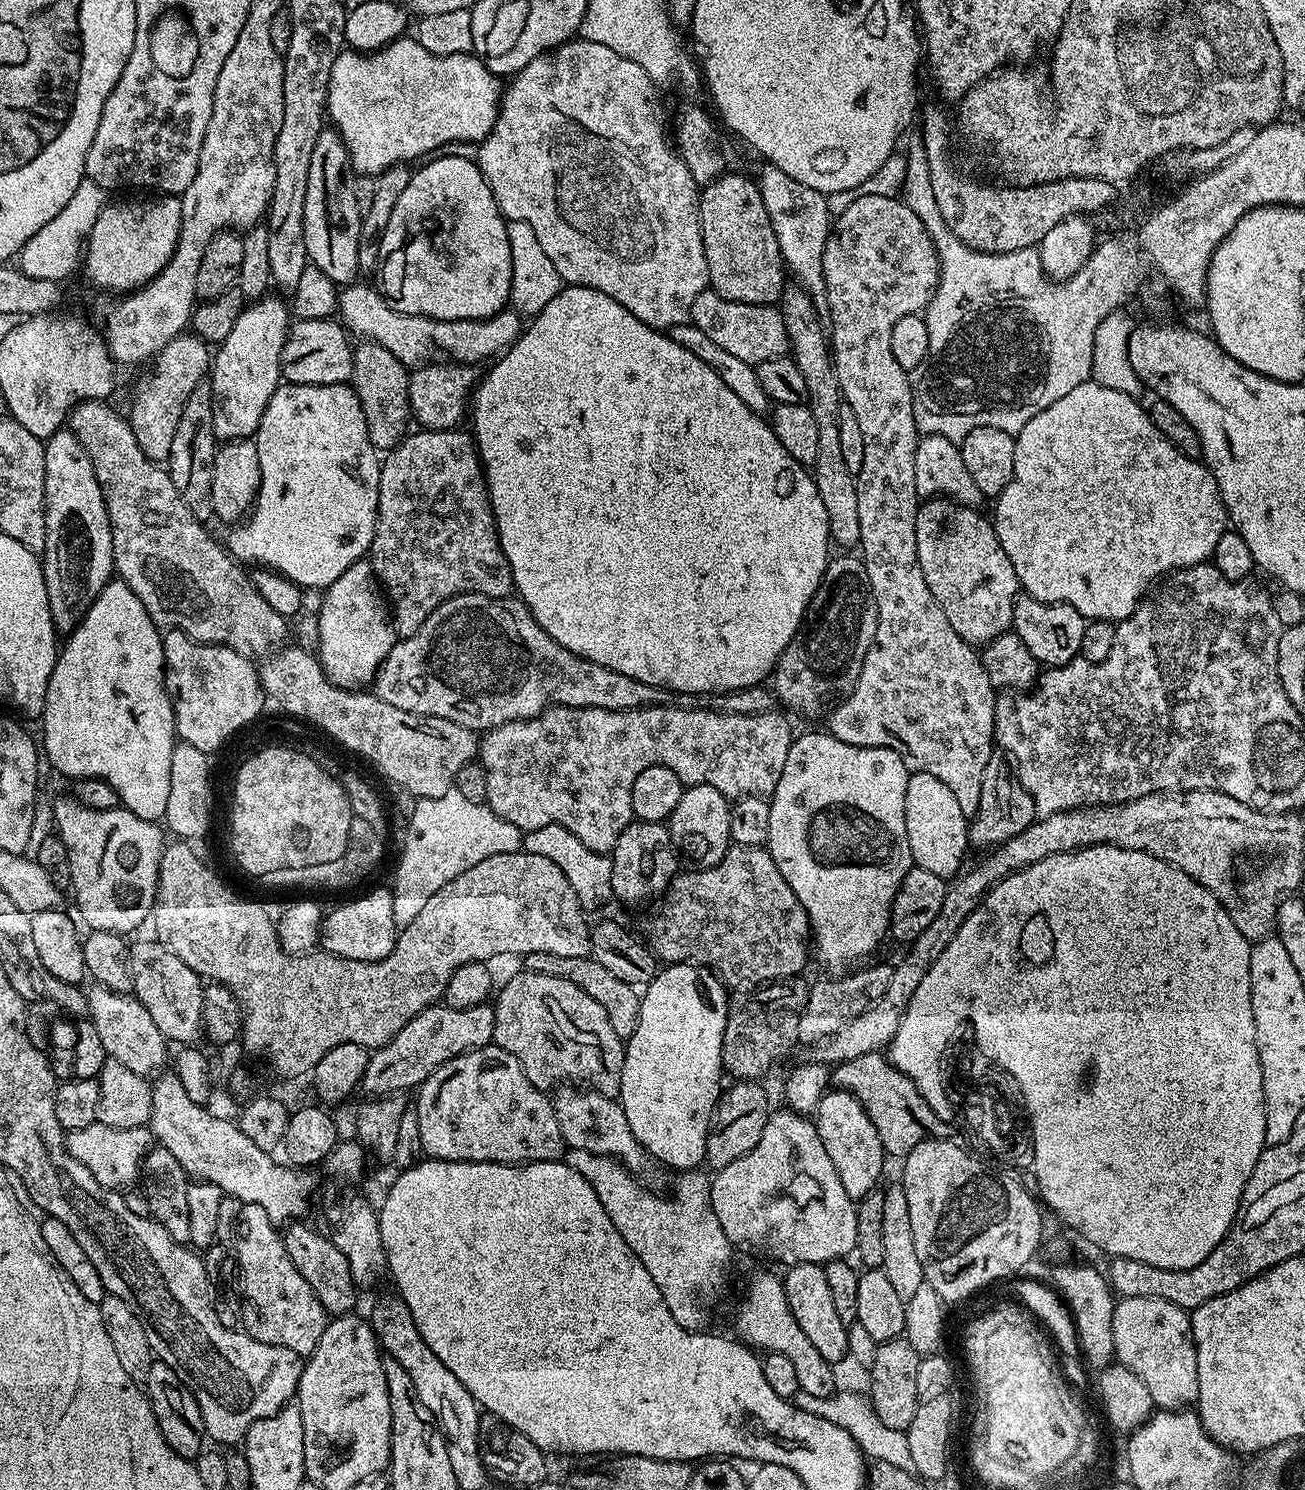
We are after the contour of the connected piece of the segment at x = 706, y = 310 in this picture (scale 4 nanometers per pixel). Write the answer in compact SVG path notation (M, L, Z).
M706 290L694 298L692 319L690 321L702 334L710 337L710 342L722 346L734 354L734 358L742 358L742 362L758 365L770 358L778 358L789 351L786 326L782 322L779 311L766 304L743 304L722 298L722 294Z

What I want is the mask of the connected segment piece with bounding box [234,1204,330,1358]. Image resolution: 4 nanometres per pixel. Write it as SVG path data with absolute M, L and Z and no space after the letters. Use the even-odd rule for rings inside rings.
M241 1204L236 1224L236 1247L234 1256L240 1263L240 1284L244 1287L242 1296L242 1328L258 1342L266 1342L274 1346L286 1346L294 1350L302 1358L312 1355L318 1346L318 1338L322 1338L322 1330L326 1330L330 1319L322 1302L310 1290L310 1282L298 1274L294 1262L290 1262L290 1254L286 1254L284 1237L281 1229L257 1204Z

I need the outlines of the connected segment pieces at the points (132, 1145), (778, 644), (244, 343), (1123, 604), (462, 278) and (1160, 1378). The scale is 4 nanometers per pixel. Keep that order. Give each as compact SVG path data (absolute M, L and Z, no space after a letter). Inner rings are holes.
M99 1122L69 1131L66 1143L69 1154L82 1162L103 1188L113 1190L131 1189L132 1183L141 1179L144 1157L150 1151L150 1136L144 1128L115 1128Z
M569 284L561 287L560 293L550 298L550 302L546 302L542 311L537 316L531 317L529 324L532 325L529 328L527 325L521 331L516 343L493 363L497 364L485 376L483 373L470 401L470 420L472 416L470 431L475 439L476 448L480 451L480 464L484 467L484 474L488 481L488 497L496 519L496 532L500 536L504 557L508 559L508 565L512 571L515 595L523 600L527 608L532 611L532 616L538 622L538 626L542 626L542 630L546 630L546 634L550 634L554 642L558 642L574 655L581 656L583 660L589 660L598 666L614 670L618 674L626 674L630 678L638 678L638 682L665 688L673 694L679 694L679 692L723 694L763 685L764 679L767 676L769 679L775 673L778 658L786 650L786 646L794 638L800 625L804 623L808 603L814 598L830 559L828 516L822 504L822 497L818 494L818 486L813 480L813 473L805 465L790 458L790 454L786 454L786 446L778 442L771 423L761 413L750 410L750 406L746 406L746 402L742 402L742 398L738 398L738 394L734 394L734 390L730 390L730 386L722 382L719 374L710 366L706 366L706 362L702 362L702 358L694 358L694 354L690 354L690 350L686 350L683 346L678 346L678 342L674 342L671 335L634 318L634 314L630 314L630 310L622 306L622 302L614 302L610 294L602 294L602 290L594 290L590 286Z
M273 294L249 303L244 312L234 322L234 330L226 334L226 338L218 345L214 352L214 359L210 364L210 383L212 385L212 401L214 402L214 434L217 441L227 442L230 440L247 440L255 437L258 426L262 422L262 414L274 394L274 390L282 383L282 346L288 337L290 327L289 305L283 304Z
M1095 379L1088 380L1082 386L1074 386L1074 390L1070 390L1070 394L1058 398L1058 402L1046 406L1046 410L1034 414L1034 418L1030 418L1030 422L1026 422L1026 426L1022 426L1022 430L1015 433L1016 445L1014 446L1014 474L1012 475L1012 481L1008 483L1006 490L1002 490L1002 494L995 497L994 500L994 504L996 504L994 527L998 534L998 542L1002 542L1002 550L1006 550L1006 558L1010 558L1010 562L1014 566L1014 574L1020 579L1021 589L1023 589L1027 595L1038 598L1047 604L1069 604L1070 606L1074 606L1074 610L1078 610L1078 614L1082 614L1085 621L1110 620L1119 622L1125 620L1125 618L1139 606L1140 601L1144 599L1149 589L1161 578L1175 572L1178 568L1189 568L1195 564L1211 561L1218 546L1218 538L1222 538L1222 534L1229 531L1230 528L1228 508L1224 505L1224 499L1218 490L1218 482L1214 478L1212 471L1209 470L1208 465L1201 462L1197 457L1188 456L1182 450L1178 450L1178 446L1174 446L1174 442L1167 440L1162 434L1162 430L1158 430L1158 426L1154 426L1149 409L1147 407L1143 408L1143 406L1139 404L1140 402L1137 397L1131 396L1130 394L1122 394L1122 390L1110 390L1110 386L1097 384Z
M439 156L432 158L437 158L437 160L429 159L424 162L429 162L429 164L421 163L419 165L421 168L417 167L413 171L410 186L406 186L406 190L402 190L402 198L398 198L398 206L394 206L394 210L390 214L390 222L386 222L386 230L378 245L381 284L379 287L382 289L382 295L387 300L388 305L402 314L423 316L427 312L444 310L443 315L451 319L485 320L494 314L505 311L512 298L512 254L510 252L510 238L508 237L508 221L500 213L498 202L475 159L467 160L464 156Z
M1126 1296L1117 1299L1114 1310L1114 1350L1115 1359L1123 1367L1134 1370L1134 1374L1138 1374L1142 1382L1146 1382L1146 1390L1150 1390L1150 1398L1157 1409L1184 1410L1196 1404L1200 1367L1192 1333L1192 1318L1185 1309L1174 1306L1174 1302L1166 1302L1162 1298Z

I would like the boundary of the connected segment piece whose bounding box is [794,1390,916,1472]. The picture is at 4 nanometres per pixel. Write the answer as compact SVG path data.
M837 1390L826 1398L814 1398L814 1394L799 1391L794 1397L794 1402L810 1414L818 1414L820 1418L826 1418L828 1422L842 1426L842 1430L846 1430L854 1438L854 1442L859 1445L865 1457L873 1461L890 1462L890 1466L898 1466L898 1470L915 1472L916 1467L914 1458L910 1454L910 1442L907 1435L898 1430L890 1430L890 1426L882 1426L882 1422L878 1422L878 1414L872 1412L861 1393L860 1396L856 1392Z

